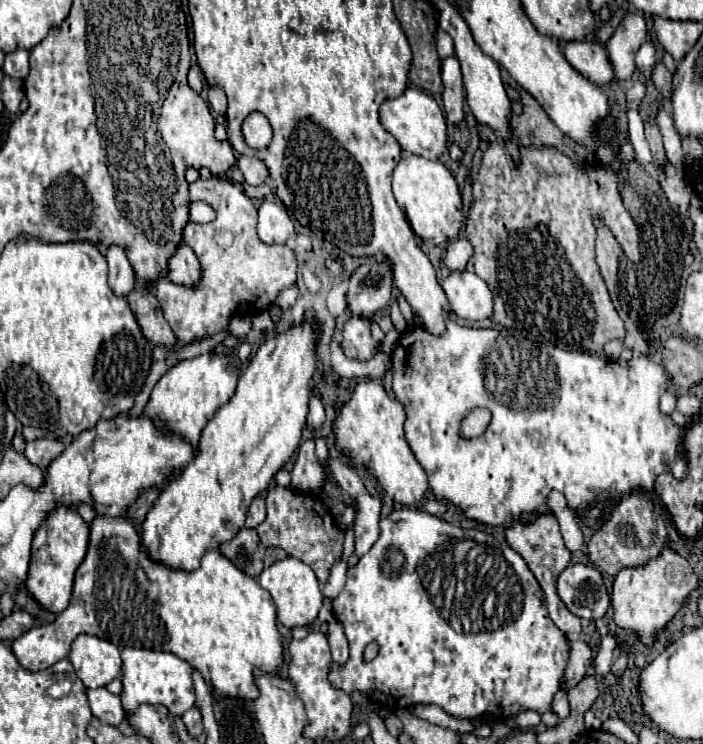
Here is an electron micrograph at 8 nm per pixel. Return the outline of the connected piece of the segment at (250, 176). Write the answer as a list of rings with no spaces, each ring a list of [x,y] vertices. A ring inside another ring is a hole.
[[[239,155],[237,165],[239,165],[239,169],[241,169],[241,173],[245,175],[245,181],[247,181],[249,185],[261,185],[261,183],[269,177],[265,163],[259,161],[257,157]]]

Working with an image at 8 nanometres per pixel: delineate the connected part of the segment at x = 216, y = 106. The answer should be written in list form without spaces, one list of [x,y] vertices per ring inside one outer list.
[[[209,87],[207,91],[207,101],[211,105],[211,109],[219,115],[219,117],[225,117],[225,111],[227,111],[227,97],[221,89],[217,87]]]

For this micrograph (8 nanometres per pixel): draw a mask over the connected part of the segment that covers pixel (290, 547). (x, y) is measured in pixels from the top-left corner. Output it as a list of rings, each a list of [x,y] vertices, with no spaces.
[[[271,485],[267,491],[267,517],[263,525],[259,525],[257,533],[265,547],[281,547],[287,555],[307,563],[321,583],[327,581],[331,567],[341,557],[343,537],[345,533],[337,527],[327,505],[313,495],[293,491],[291,487]]]

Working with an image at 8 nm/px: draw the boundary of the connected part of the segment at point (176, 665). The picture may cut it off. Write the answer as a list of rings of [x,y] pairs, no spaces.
[[[125,647],[121,651],[121,661],[123,661],[121,701],[125,711],[133,711],[141,703],[151,703],[151,705],[165,705],[173,715],[183,715],[187,709],[195,705],[191,665],[179,659],[177,655],[165,653],[165,651]]]

